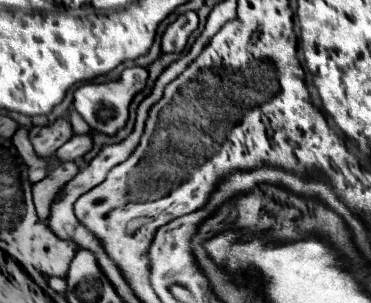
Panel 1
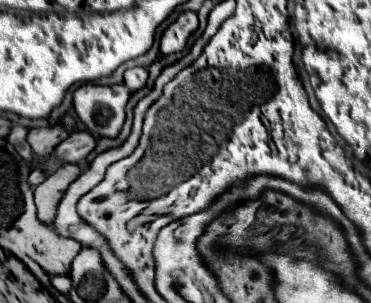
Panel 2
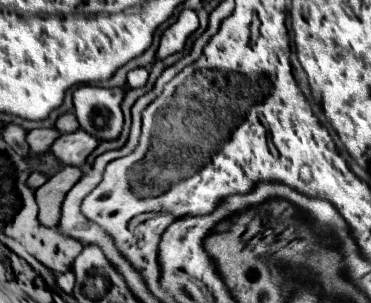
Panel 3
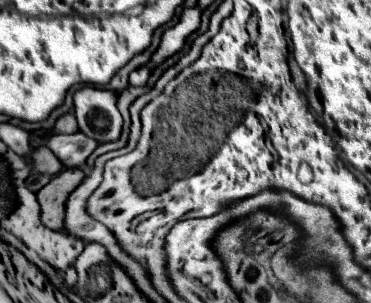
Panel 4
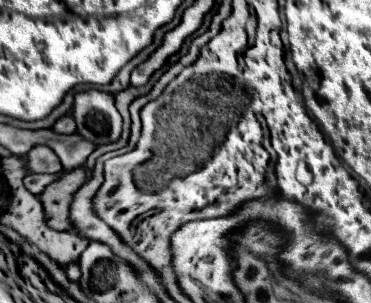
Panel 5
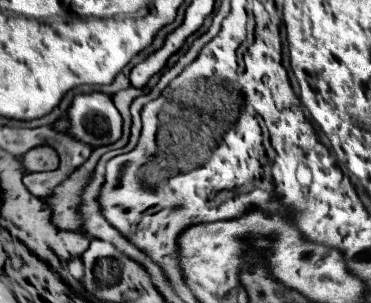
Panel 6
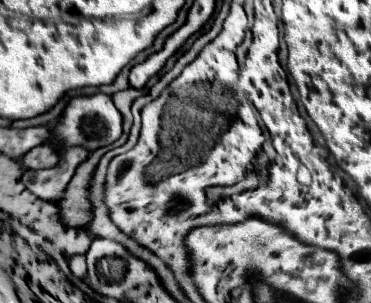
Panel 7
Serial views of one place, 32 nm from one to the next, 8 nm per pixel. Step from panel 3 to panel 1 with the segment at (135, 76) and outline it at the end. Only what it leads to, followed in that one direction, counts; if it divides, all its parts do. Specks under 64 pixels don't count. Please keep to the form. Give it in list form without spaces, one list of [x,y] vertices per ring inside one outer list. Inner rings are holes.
[[[132,66],[132,68],[126,68],[118,80],[104,82],[104,84],[82,84],[74,92],[74,108],[80,112],[80,116],[88,122],[88,126],[92,130],[98,130],[104,134],[114,134],[116,130],[120,130],[126,124],[128,106],[130,106],[132,98],[140,90],[144,90],[146,80],[148,80],[148,70],[144,70],[142,66]]]

